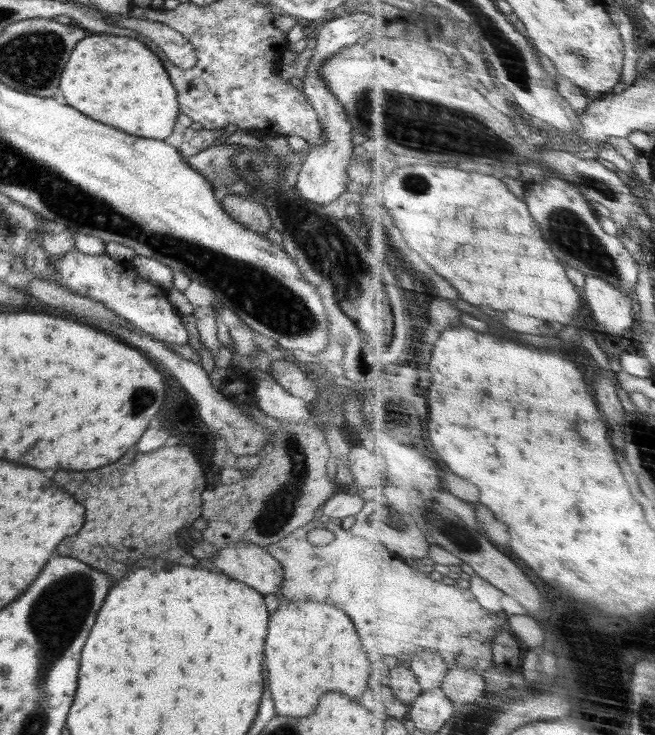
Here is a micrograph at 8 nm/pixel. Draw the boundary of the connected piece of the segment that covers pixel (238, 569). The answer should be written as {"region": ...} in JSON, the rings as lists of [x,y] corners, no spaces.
{"region":[[[239,540],[220,547],[213,563],[226,576],[247,584],[264,597],[274,594],[283,581],[283,566],[264,548]]]}

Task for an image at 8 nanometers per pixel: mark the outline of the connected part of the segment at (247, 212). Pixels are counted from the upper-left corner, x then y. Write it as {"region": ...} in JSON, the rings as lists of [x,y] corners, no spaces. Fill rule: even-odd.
{"region":[[[224,193],[219,196],[219,199],[226,214],[229,214],[238,224],[258,234],[266,235],[270,230],[271,220],[263,204],[231,193]]]}

